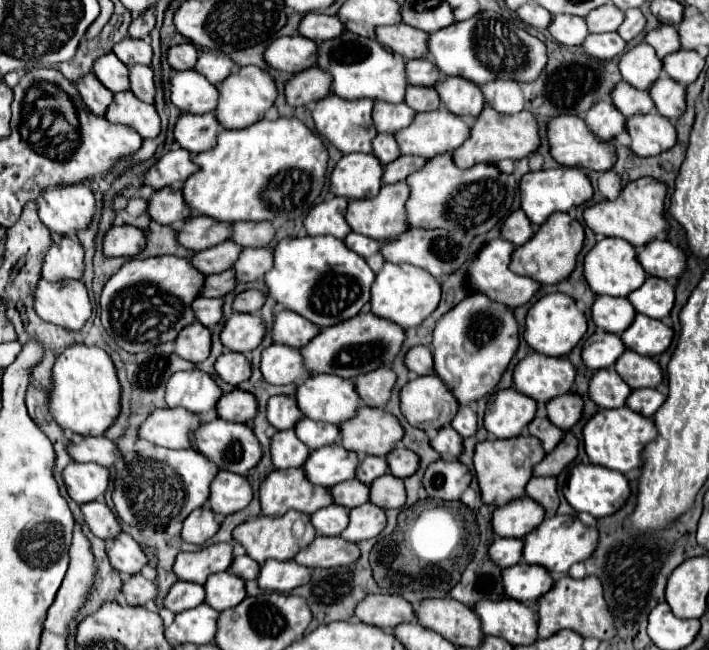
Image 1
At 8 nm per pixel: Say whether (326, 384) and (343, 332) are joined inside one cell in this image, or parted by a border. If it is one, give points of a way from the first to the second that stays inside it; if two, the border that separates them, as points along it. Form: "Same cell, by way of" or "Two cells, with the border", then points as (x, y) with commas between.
Two cells, with the border (312, 375), (318, 373), (334, 374), (338, 375), (338, 377), (343, 377), (344, 379), (355, 379)

